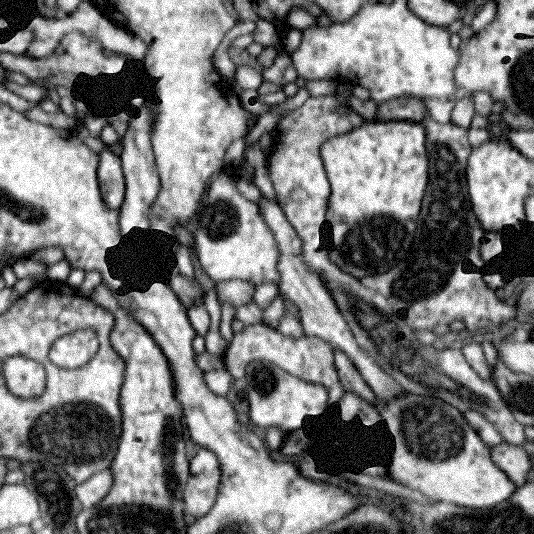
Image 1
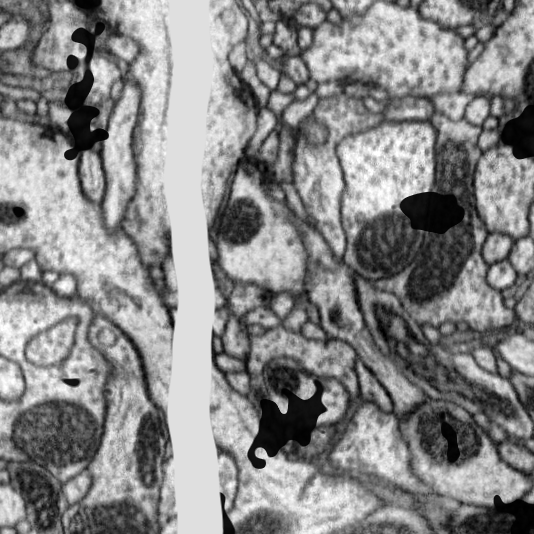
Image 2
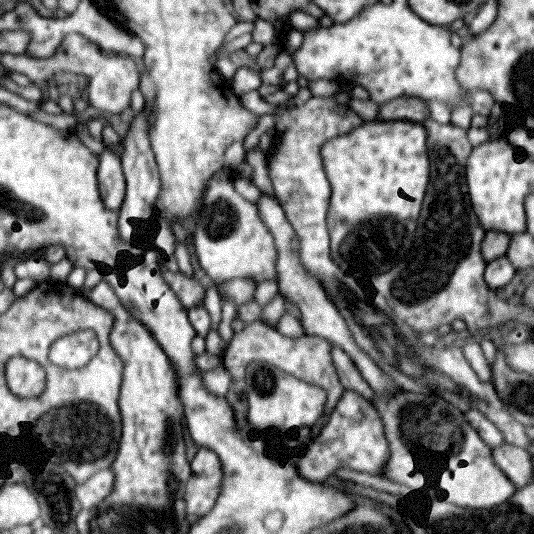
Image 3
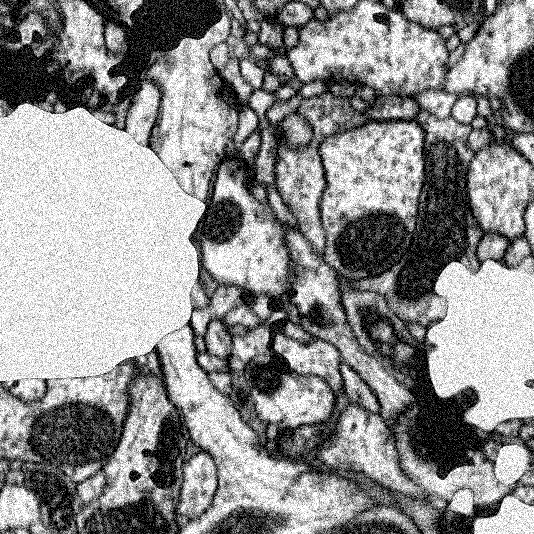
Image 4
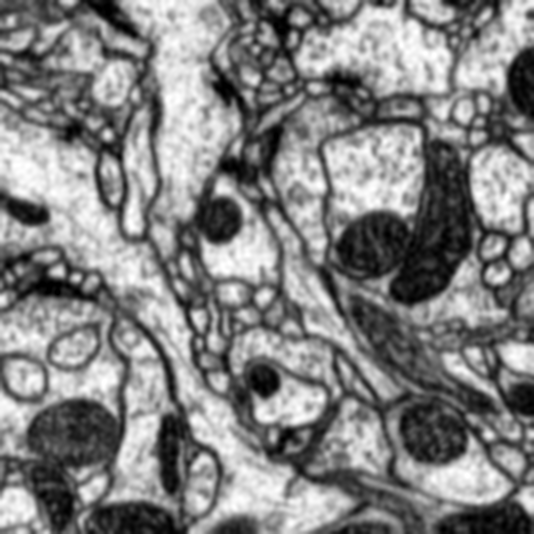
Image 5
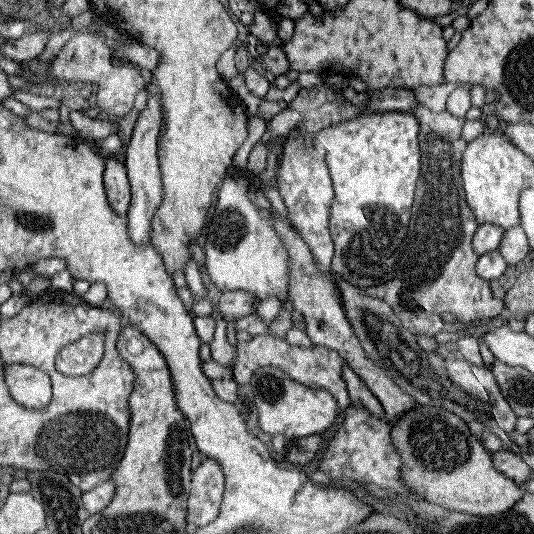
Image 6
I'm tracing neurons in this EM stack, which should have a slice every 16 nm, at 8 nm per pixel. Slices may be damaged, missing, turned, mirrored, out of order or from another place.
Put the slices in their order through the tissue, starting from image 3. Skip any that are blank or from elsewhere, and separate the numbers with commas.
3, 1, 5, 6, 2, 4

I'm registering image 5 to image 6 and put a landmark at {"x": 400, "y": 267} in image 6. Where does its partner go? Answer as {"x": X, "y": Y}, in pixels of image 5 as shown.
{"x": 406, "y": 276}

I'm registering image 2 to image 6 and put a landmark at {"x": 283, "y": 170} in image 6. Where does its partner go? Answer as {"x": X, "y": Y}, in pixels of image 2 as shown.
{"x": 296, "y": 162}

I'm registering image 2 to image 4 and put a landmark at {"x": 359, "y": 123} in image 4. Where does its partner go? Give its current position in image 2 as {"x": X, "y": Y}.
{"x": 373, "y": 124}

